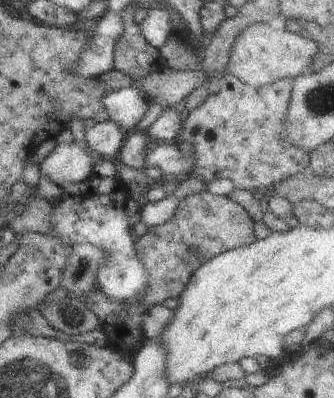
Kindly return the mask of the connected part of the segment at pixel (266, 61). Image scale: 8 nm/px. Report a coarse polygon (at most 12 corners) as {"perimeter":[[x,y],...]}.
{"perimeter":[[254,22],[235,37],[224,74],[254,87],[296,78],[314,41]]}

